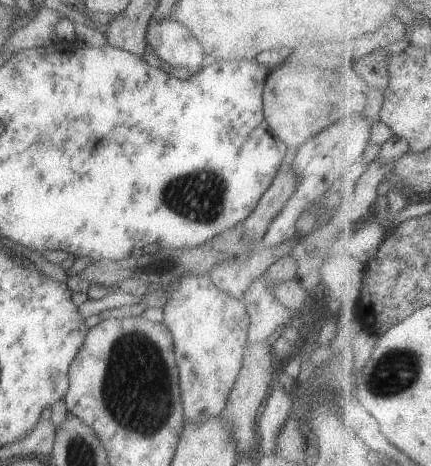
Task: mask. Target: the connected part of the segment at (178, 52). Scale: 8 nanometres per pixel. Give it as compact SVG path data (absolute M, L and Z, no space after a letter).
M171 17L150 19L145 36L158 58L173 67L187 68L196 73L209 62L195 35Z

